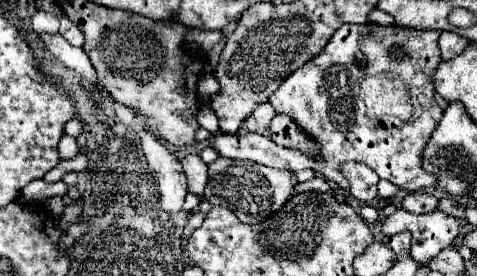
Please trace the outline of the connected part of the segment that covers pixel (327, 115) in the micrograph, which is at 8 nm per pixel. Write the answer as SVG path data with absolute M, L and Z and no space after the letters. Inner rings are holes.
M346 23L338 31L334 31L332 39L324 47L320 55L306 61L300 69L296 69L272 95L270 105L278 113L290 115L306 133L310 133L318 145L322 155L318 159L306 157L298 149L284 149L272 143L270 139L264 139L262 135L216 135L210 139L210 145L224 157L230 159L248 159L256 161L268 167L276 169L316 169L320 171L328 181L334 181L338 187L348 189L348 181L340 173L340 165L348 161L364 163L370 169L374 169L382 179L388 179L396 187L404 191L418 191L424 187L430 187L438 181L436 175L424 171L422 167L422 151L432 135L432 131L438 127L438 121L442 119L442 109L434 99L434 87L432 87L432 73L436 71L440 59L440 47L436 45L436 39L440 33L432 29L408 29L398 25L376 25L376 23L364 23L364 25L352 25ZM400 47L402 57L394 55L392 49Z

